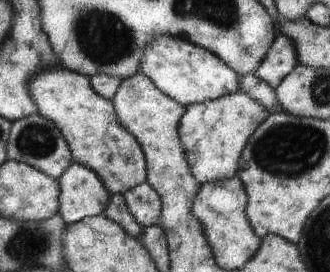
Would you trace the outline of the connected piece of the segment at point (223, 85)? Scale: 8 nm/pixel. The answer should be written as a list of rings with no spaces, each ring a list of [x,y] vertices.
[[[171,36],[157,38],[157,42],[149,46],[149,50],[144,50],[144,66],[141,73],[148,75],[157,87],[169,95],[169,98],[180,102],[181,106],[215,101],[216,98],[242,90],[242,75],[237,74],[223,59],[212,51],[187,42],[186,39]]]

